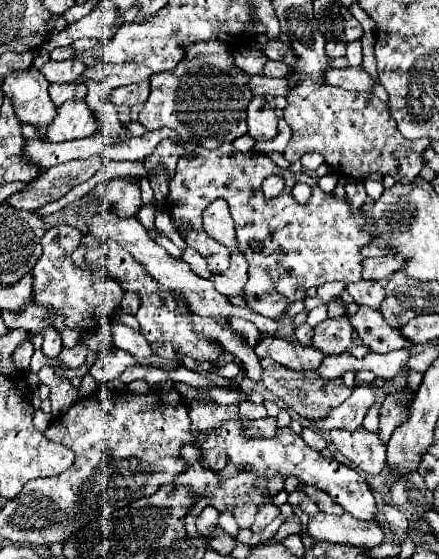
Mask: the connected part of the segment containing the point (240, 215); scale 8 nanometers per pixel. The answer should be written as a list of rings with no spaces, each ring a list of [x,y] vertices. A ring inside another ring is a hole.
[[[225,144],[217,150],[205,150],[201,146],[185,146],[185,150],[191,152],[193,158],[181,158],[177,172],[169,182],[167,204],[163,206],[177,224],[191,224],[191,232],[185,236],[185,242],[205,258],[211,274],[223,274],[229,266],[229,252],[205,234],[201,214],[213,200],[227,200],[235,220],[239,246],[249,262],[245,300],[255,312],[267,318],[281,318],[285,308],[291,302],[305,298],[305,292],[311,286],[317,288],[331,280],[343,284],[361,280],[363,256],[355,254],[361,246],[369,244],[371,234],[365,228],[367,218],[361,212],[353,212],[347,200],[335,200],[325,194],[317,186],[315,176],[305,172],[291,174],[289,170],[273,164],[265,154],[253,150],[243,154],[235,150],[233,144]],[[269,176],[283,176],[285,188],[277,198],[265,202],[261,184]],[[297,182],[311,186],[311,200],[305,206],[299,206],[291,194]],[[251,242],[261,244],[261,250],[253,250]]]

